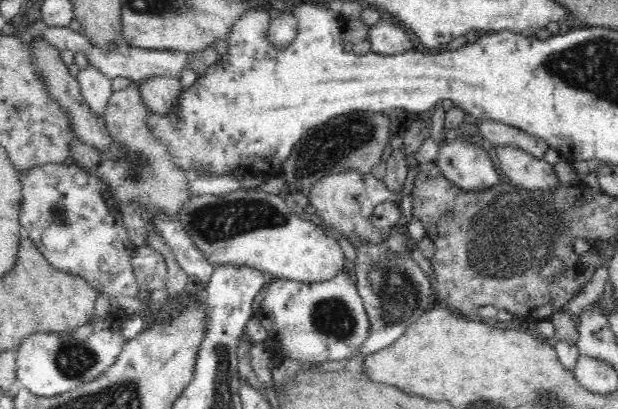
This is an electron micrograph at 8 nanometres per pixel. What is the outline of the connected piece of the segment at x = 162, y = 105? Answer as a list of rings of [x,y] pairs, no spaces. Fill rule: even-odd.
[[[149,75],[139,83],[142,101],[155,113],[172,111],[183,88],[175,75]]]

